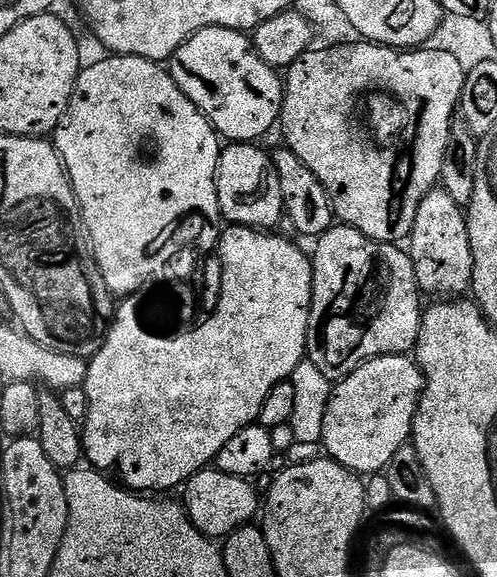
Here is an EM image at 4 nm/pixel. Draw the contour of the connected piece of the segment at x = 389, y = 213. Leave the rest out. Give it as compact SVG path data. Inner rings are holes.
M363 39L358 43L321 48L307 49L285 70L280 118L285 148L291 149L296 159L300 159L300 163L304 163L304 167L324 183L334 204L334 216L341 224L349 225L373 241L405 242L416 223L416 211L420 211L424 195L432 192L442 180L442 168L450 149L450 133L454 130L460 109L467 69L460 59L448 55L448 51L433 47L403 51ZM375 91L399 101L406 112L406 127L400 140L387 144L390 145L387 149L370 145L367 130L362 130L354 118L358 100Z

